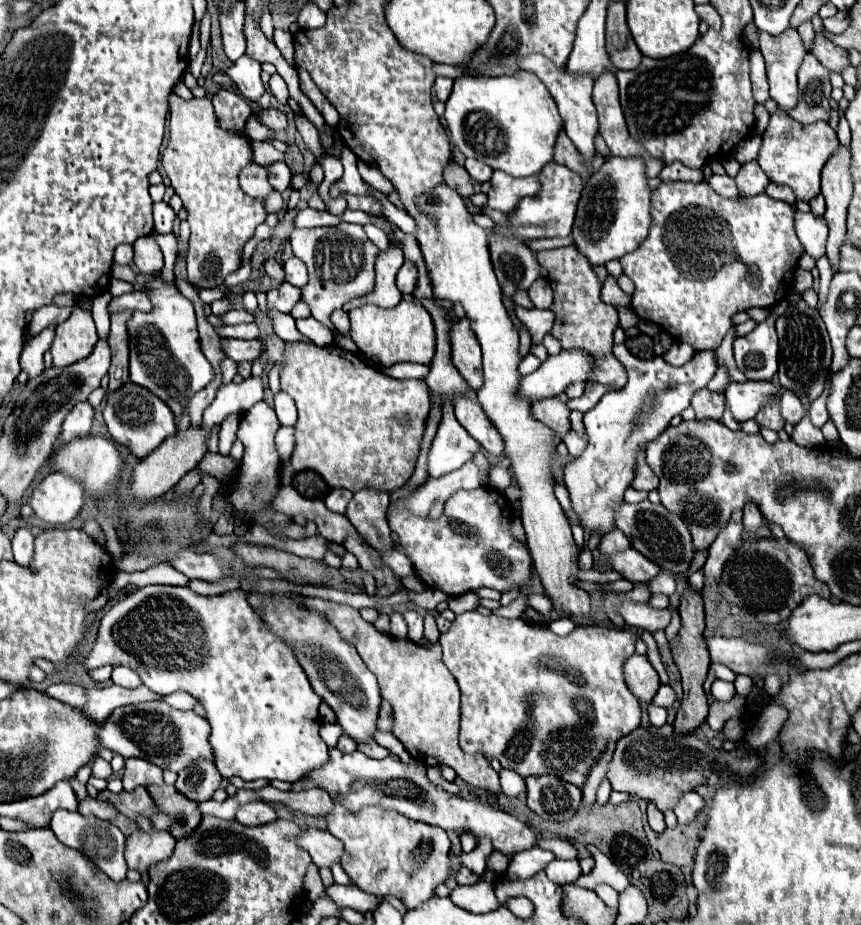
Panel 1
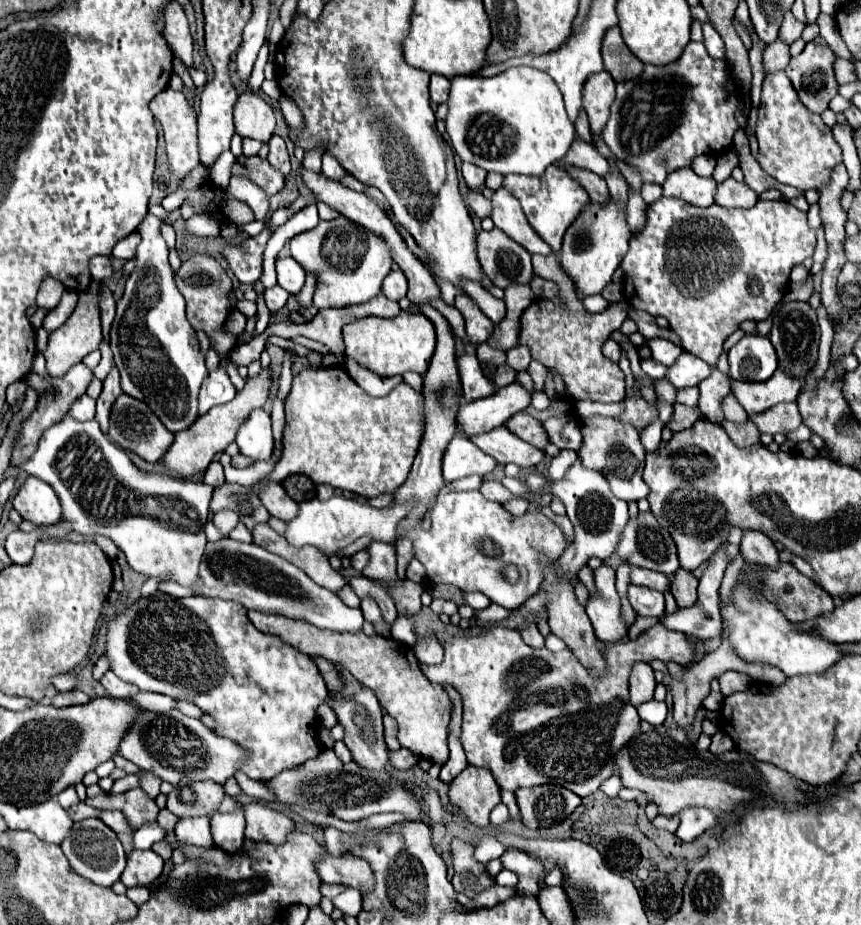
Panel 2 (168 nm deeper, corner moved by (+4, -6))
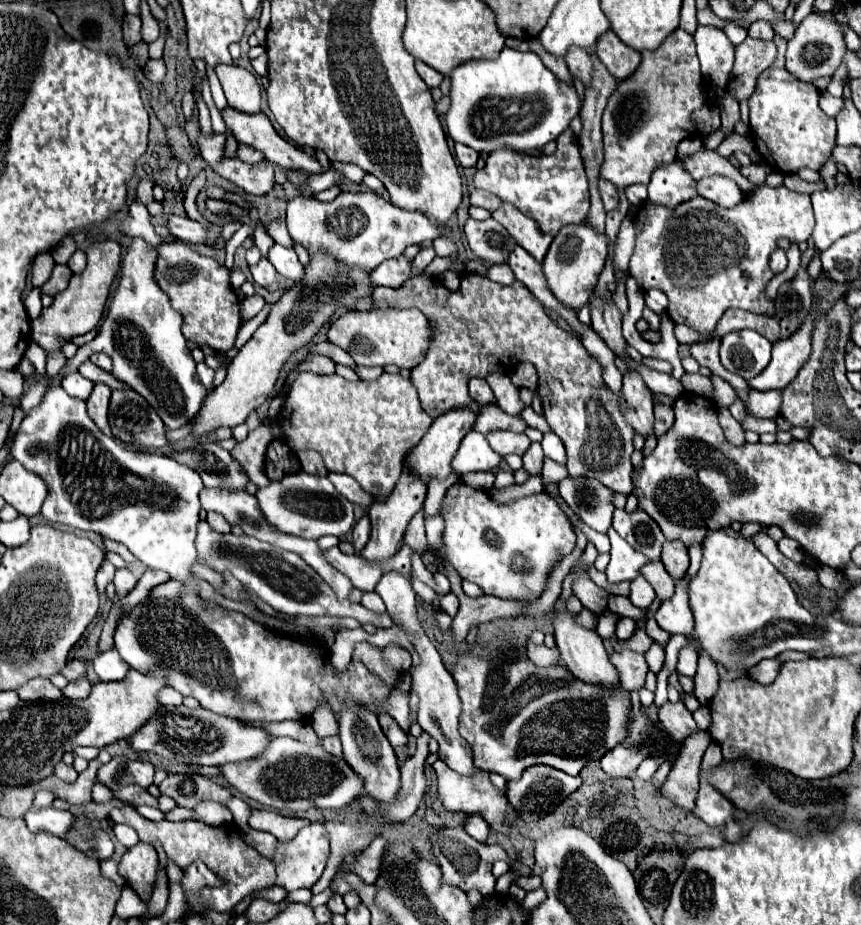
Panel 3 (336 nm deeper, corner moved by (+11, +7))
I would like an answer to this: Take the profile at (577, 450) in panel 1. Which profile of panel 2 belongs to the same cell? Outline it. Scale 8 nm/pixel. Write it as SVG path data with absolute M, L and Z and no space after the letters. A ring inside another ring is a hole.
M559 450L557 456L551 458L549 464L549 480L559 480L565 478L569 466L577 460L577 452L575 450Z

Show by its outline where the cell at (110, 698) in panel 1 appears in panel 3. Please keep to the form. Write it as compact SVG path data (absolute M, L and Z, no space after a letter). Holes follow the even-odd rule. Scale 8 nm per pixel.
M164 687L164 689L158 693L158 701L160 701L160 705L180 705L180 703L182 703L182 695L176 693L174 689Z

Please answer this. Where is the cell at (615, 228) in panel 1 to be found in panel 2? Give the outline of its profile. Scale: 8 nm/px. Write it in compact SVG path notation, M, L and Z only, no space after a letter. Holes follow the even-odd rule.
M615 200L605 206L591 202L581 212L581 216L567 228L559 254L559 264L563 264L563 270L567 270L567 274L571 274L579 298L601 294L605 290L605 286L611 282L615 268L627 254L629 238L631 230L625 220L625 210L619 208Z

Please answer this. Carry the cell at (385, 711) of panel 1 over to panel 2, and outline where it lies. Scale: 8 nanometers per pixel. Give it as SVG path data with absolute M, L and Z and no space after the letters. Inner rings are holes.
M383 716L383 724L385 724L385 742L389 750L399 750L399 742L397 742L397 722L391 716Z

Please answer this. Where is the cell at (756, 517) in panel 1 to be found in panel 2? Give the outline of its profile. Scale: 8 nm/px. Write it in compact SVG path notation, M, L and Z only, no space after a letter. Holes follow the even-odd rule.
M753 530L743 532L741 554L743 554L745 562L751 562L751 564L763 564L769 568L779 566L779 552L777 552L773 540L761 532L753 532Z

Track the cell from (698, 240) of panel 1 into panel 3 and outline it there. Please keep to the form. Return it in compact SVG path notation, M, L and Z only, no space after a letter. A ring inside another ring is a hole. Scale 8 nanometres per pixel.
M758 187L756 191L748 193L746 199L730 209L718 207L716 203L694 197L690 201L680 203L678 207L670 209L664 205L656 205L652 201L644 201L640 211L634 217L636 223L636 247L630 259L628 273L636 279L642 291L660 289L666 293L670 305L668 313L670 319L696 329L702 335L702 341L710 341L716 329L716 323L730 307L740 307L752 313L766 313L768 301L764 297L766 283L774 277L770 271L770 253L778 249L778 239L788 239L794 243L808 241L814 229L814 213L810 195L794 193L786 187Z

